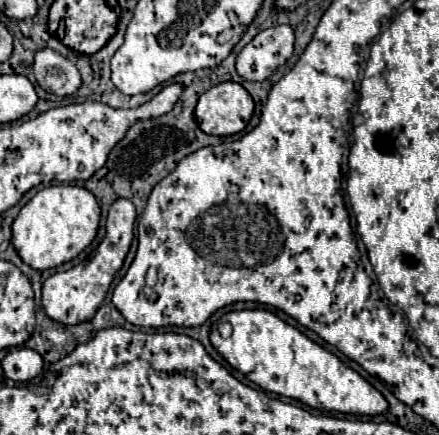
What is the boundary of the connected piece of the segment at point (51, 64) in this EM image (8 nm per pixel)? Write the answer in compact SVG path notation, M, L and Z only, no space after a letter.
M39 50L35 56L35 78L45 92L69 96L79 90L81 76L71 60L55 50Z

